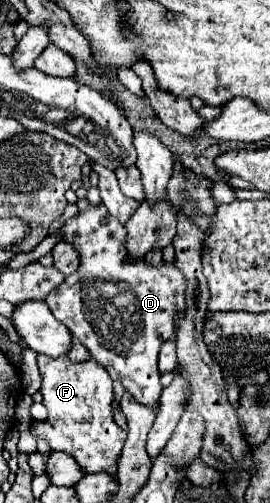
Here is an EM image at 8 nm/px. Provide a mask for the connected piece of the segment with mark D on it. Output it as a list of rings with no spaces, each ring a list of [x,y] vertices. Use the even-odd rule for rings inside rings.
[[[87,207],[73,219],[69,219],[63,227],[63,239],[69,239],[79,255],[81,265],[79,269],[69,275],[57,289],[53,289],[45,303],[49,305],[51,313],[61,321],[73,337],[77,337],[91,353],[93,359],[97,359],[105,369],[109,371],[111,379],[117,379],[123,383],[123,387],[143,405],[159,409],[159,397],[161,397],[161,383],[159,383],[159,369],[157,369],[157,355],[161,345],[167,339],[175,337],[177,319],[185,313],[185,277],[175,267],[175,263],[159,263],[155,267],[141,261],[129,261],[125,241],[127,241],[127,229],[111,215],[107,215],[105,207]]]

